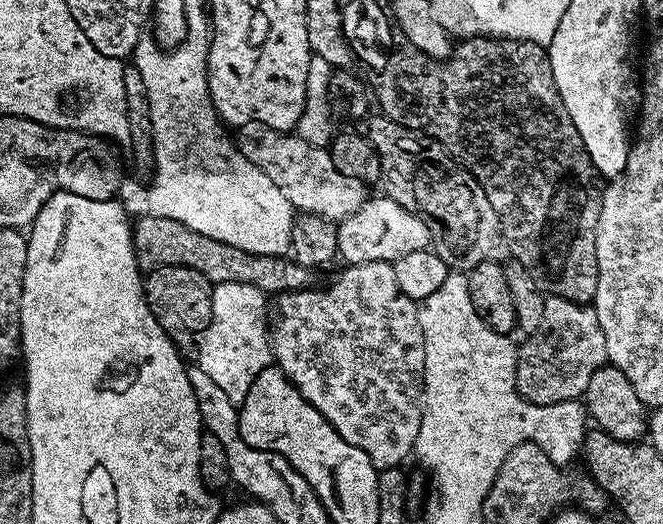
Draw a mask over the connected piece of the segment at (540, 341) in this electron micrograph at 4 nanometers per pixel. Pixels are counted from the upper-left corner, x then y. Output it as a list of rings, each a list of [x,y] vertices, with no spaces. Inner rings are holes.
[[[548,296],[544,301],[542,326],[527,337],[516,357],[516,389],[523,400],[535,404],[557,404],[580,400],[594,370],[608,363],[606,334],[598,326],[598,314],[592,304],[575,304],[566,298]]]

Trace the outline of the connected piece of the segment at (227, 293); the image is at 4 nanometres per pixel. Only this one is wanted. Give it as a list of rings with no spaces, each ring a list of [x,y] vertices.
[[[226,282],[217,284],[212,289],[212,317],[210,326],[206,326],[203,336],[198,341],[198,366],[210,374],[210,378],[226,393],[230,402],[239,406],[246,398],[246,390],[262,374],[264,368],[273,363],[272,337],[270,335],[270,300],[269,297],[254,285],[246,282]]]

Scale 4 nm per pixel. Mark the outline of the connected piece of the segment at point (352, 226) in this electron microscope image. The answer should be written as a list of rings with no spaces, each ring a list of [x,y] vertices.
[[[376,196],[373,200],[372,197],[367,199],[358,210],[348,212],[336,229],[339,259],[344,259],[345,265],[383,260],[395,262],[406,254],[414,254],[414,250],[428,248],[432,239],[426,222],[401,201],[400,204],[388,196]]]

